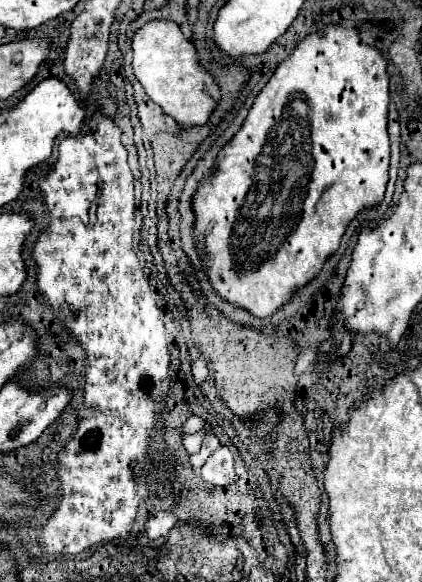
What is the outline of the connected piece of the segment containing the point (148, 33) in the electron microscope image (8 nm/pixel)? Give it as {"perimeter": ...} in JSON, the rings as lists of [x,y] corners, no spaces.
{"perimeter":[[[147,22],[133,36],[133,72],[147,96],[157,102],[179,126],[203,126],[219,104],[221,92],[215,78],[199,64],[195,46],[183,36],[175,22]]]}

